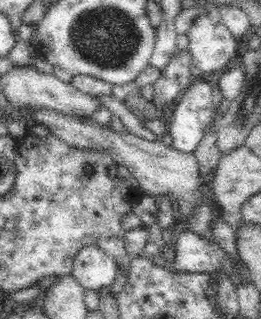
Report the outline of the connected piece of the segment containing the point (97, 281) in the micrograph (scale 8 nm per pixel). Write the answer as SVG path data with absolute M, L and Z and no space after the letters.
M86 245L73 258L72 275L83 289L98 291L114 282L117 267L114 259L101 248Z

